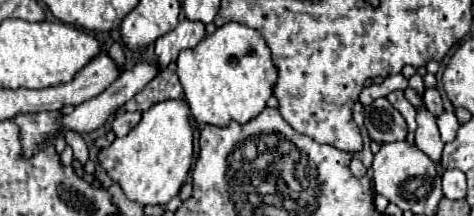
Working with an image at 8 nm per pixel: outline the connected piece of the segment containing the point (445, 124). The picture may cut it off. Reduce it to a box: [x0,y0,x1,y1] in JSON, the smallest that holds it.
[436,107,458,141]

